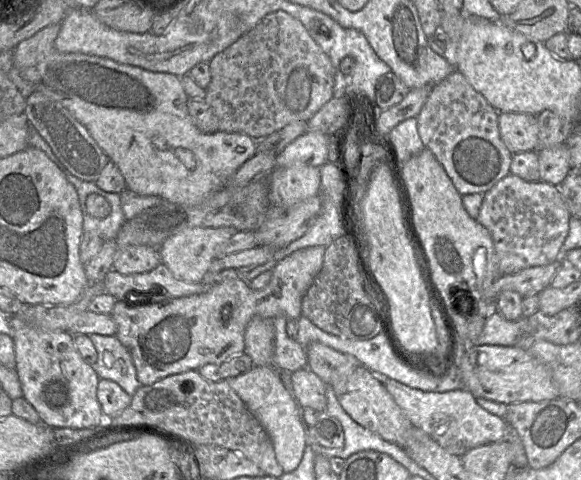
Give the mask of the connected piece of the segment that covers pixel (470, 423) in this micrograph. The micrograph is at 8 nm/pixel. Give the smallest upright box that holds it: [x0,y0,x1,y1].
[373,373,508,457]

